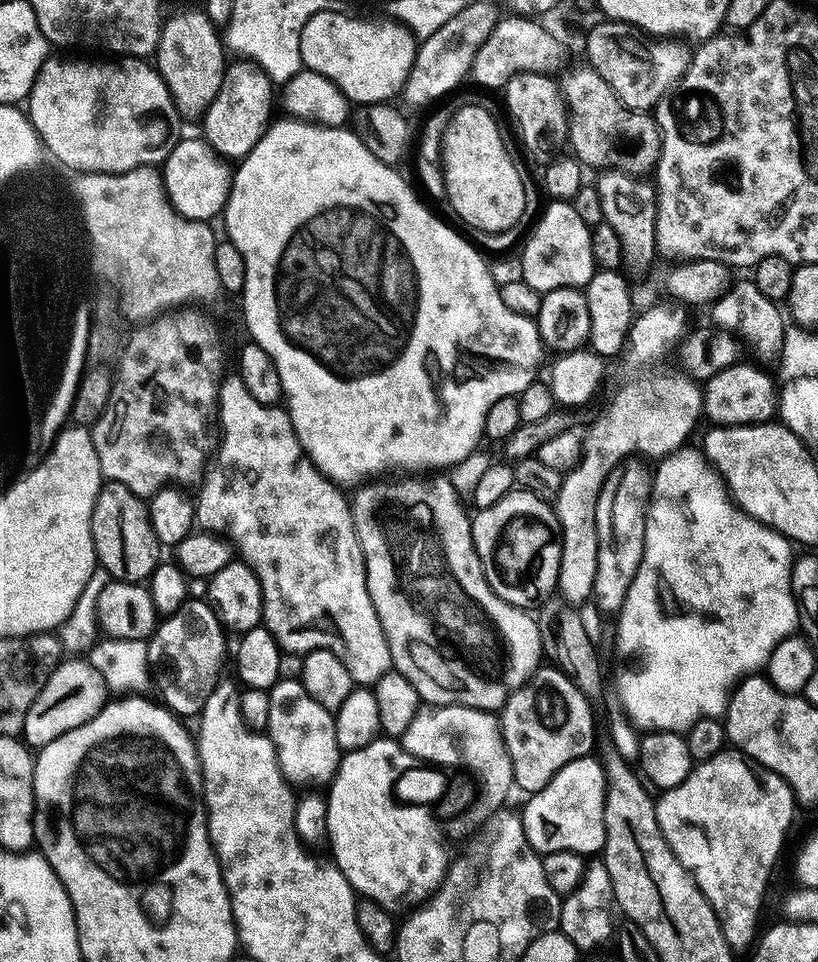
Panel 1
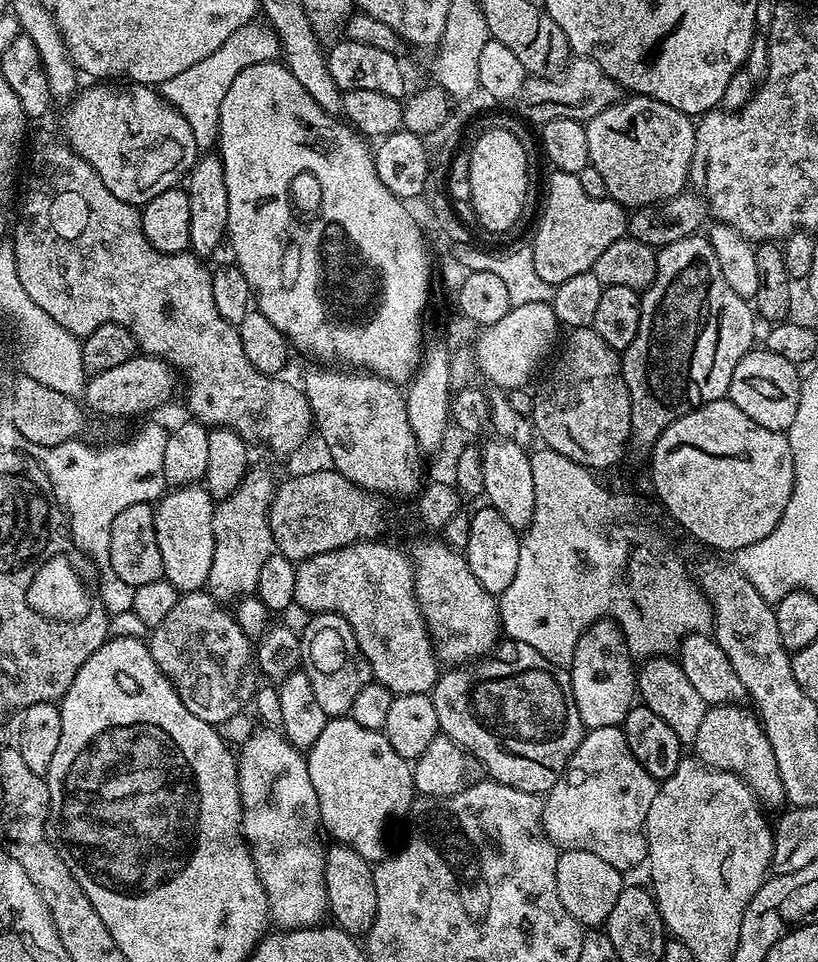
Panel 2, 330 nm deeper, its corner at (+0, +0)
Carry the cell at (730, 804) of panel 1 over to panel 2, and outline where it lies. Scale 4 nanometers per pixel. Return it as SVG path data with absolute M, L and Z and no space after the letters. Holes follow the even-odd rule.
M717 704L709 707L706 718L702 718L702 727L698 729L694 751L699 763L739 776L752 789L761 805L768 807L769 804L770 807L779 809L785 803L778 762L774 762L774 750L755 711L747 712L740 704Z

